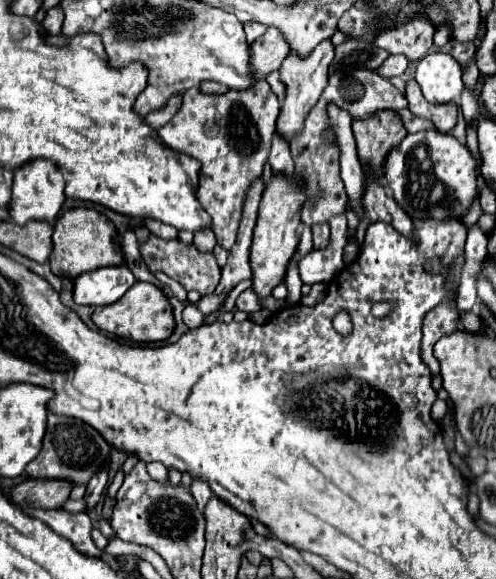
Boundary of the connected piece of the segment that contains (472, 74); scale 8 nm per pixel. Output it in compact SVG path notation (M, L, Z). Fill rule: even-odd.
M475 61L469 65L469 69L463 73L463 79L465 79L465 85L469 85L467 89L475 89L477 87L477 81L479 81L479 69L475 65Z

